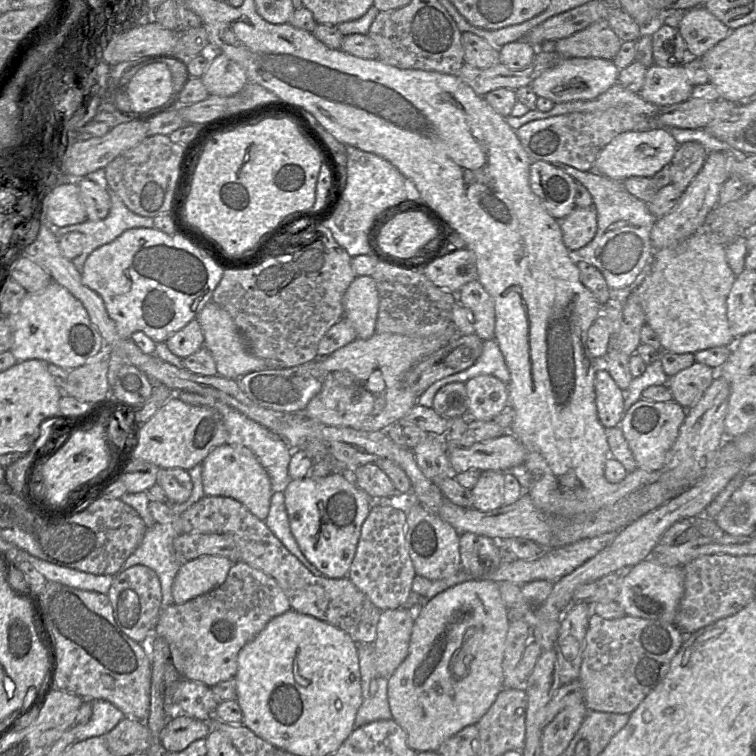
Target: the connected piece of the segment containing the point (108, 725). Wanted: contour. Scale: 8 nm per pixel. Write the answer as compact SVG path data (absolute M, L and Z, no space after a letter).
M93 700L92 716L75 735L75 742L81 742L92 737L104 736L110 732L126 716L112 703L105 700Z

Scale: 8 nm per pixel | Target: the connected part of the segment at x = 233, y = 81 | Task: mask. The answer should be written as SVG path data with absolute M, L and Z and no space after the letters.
M211 52L209 68L201 80L209 95L229 97L243 89L248 77L240 64L220 52Z

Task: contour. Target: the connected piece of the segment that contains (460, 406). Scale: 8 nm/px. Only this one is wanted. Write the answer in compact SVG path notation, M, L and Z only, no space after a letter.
M454 382L441 387L434 396L432 408L446 419L467 416L468 397L465 384Z

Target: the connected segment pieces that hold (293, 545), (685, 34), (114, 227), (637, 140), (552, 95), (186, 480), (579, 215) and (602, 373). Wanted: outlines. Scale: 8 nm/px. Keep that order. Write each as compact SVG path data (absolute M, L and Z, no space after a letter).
M274 492L271 496L269 512L264 522L282 544L294 554L306 568L317 576L324 576L305 557L291 532L283 492Z
M703 5L687 10L679 25L679 32L687 45L688 58L701 58L731 31Z
M108 192L107 194L110 197L111 208L109 210L108 215L104 219L99 221L91 221L87 219L85 222L80 224L74 224L74 225L53 229L53 234L56 236L58 244L59 244L59 239L66 233L79 232L84 235L85 244L82 253L72 260L75 269L80 274L83 271L84 263L86 259L95 249L111 243L126 230L132 228L154 228L153 218L143 217L133 213L124 205L121 199L118 196L116 196L113 192Z
M650 128L628 131L616 136L599 153L594 170L615 181L630 177L653 177L665 165L670 164L679 144L666 128Z
M561 58L556 65L545 70L531 84L532 90L538 97L563 103L575 100L593 100L619 82L620 70L611 60L602 58Z
M160 468L156 483L163 488L170 504L184 503L193 489L188 471L181 468Z
M593 204L587 208L575 207L568 216L558 221L564 245L570 252L586 246L598 229L597 211Z
M598 367L595 375L595 396L599 421L606 428L620 425L625 413L625 392L615 383L604 367Z

